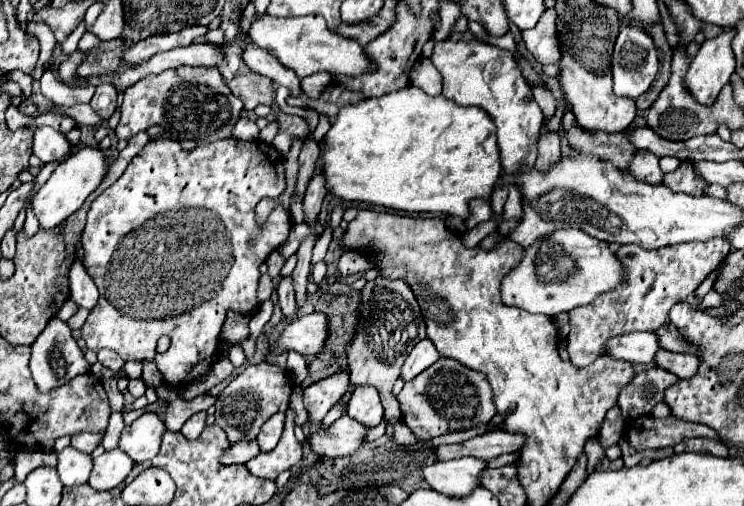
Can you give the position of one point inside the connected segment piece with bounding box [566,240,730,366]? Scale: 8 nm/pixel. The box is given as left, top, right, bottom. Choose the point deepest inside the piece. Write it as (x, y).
(655, 280)

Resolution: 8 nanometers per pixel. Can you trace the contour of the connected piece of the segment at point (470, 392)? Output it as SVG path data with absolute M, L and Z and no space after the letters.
M440 358L428 370L406 382L396 396L402 410L402 422L422 440L432 440L442 434L486 426L496 416L492 404L492 388L482 372L472 372L452 358Z

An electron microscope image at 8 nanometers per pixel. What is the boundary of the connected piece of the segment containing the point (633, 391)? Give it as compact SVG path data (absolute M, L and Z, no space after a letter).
M658 366L646 368L636 374L632 382L620 392L618 406L622 410L624 420L634 420L636 416L648 416L650 410L662 402L664 390L678 382L678 376L666 372Z

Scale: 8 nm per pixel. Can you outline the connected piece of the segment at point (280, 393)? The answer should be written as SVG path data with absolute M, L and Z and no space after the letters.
M260 362L248 366L242 374L238 374L218 396L216 400L216 424L226 432L230 442L240 440L256 440L262 424L274 416L276 412L286 412L294 382L286 370L276 364Z

